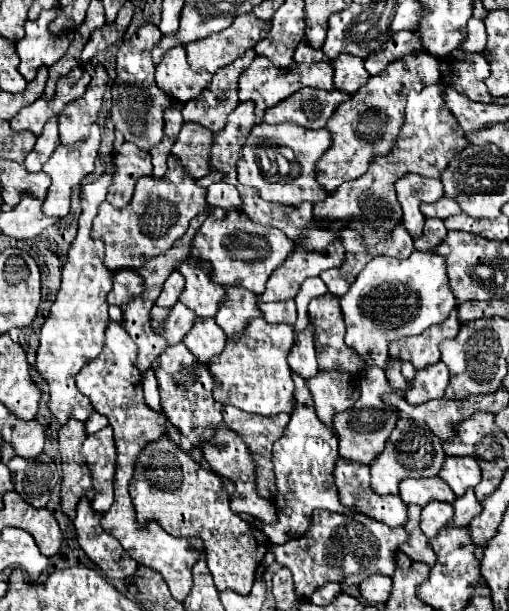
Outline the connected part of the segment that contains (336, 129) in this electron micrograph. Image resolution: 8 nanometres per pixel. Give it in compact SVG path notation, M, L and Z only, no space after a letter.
M426 51L410 53L398 61L392 61L380 75L370 77L348 101L336 107L336 113L326 123L332 133L332 145L324 157L316 163L316 181L324 191L332 193L344 181L352 181L366 173L374 155L390 153L400 125L404 125L404 103L410 91L422 91L426 85L440 81L438 59Z

